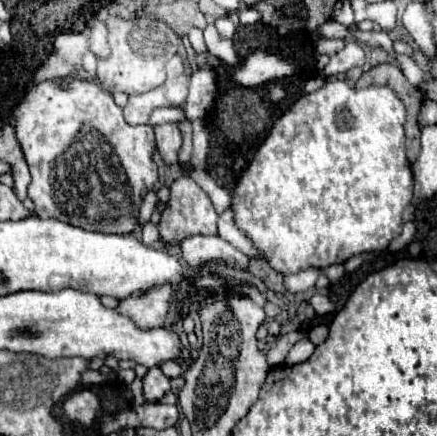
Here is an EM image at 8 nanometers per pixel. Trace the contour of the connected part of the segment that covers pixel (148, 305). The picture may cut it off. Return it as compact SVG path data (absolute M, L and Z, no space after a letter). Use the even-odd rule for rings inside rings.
M160 283L150 291L138 291L128 299L122 299L116 311L132 317L140 327L162 327L172 307L172 295L172 285Z

